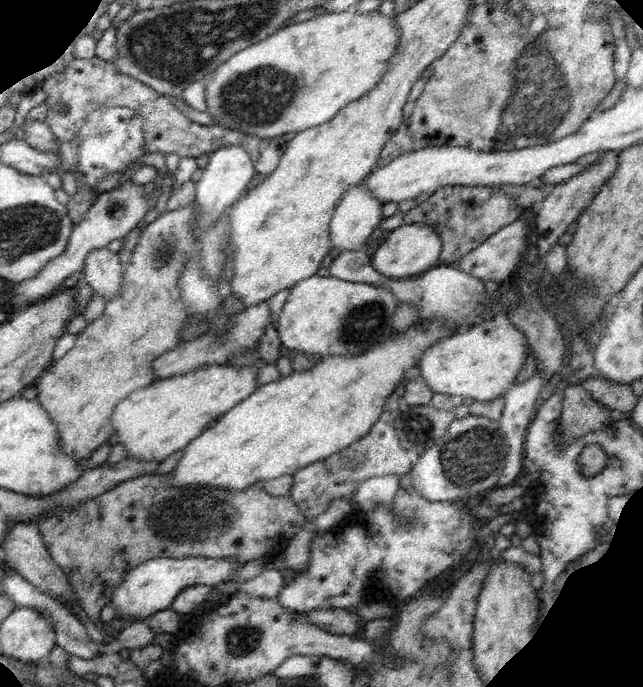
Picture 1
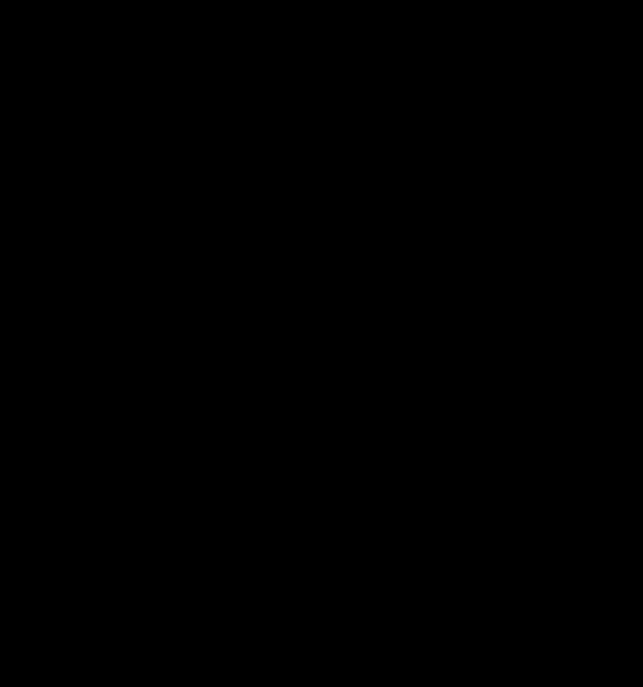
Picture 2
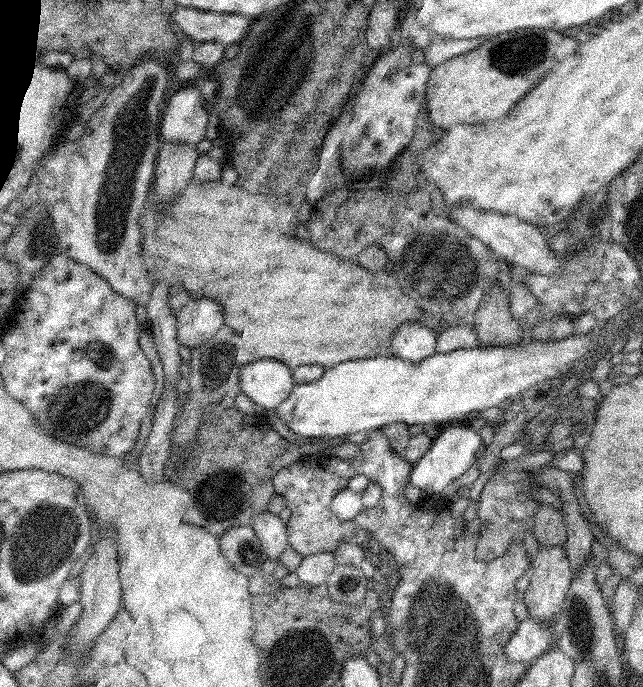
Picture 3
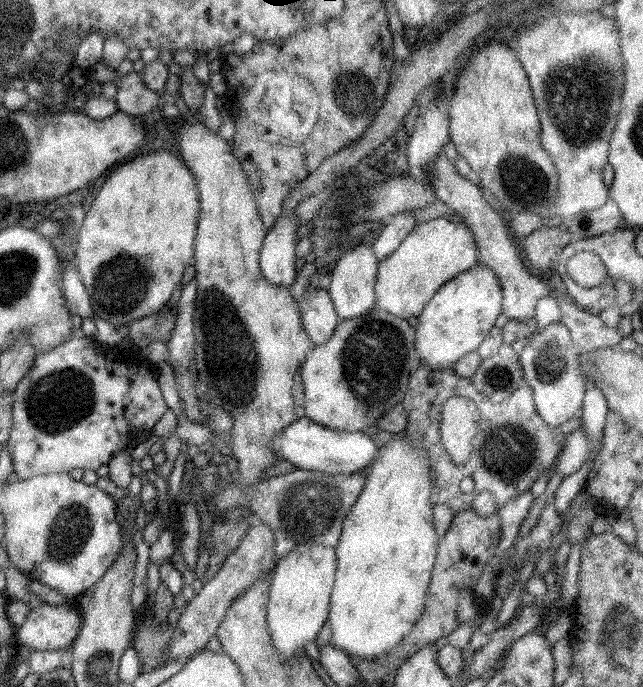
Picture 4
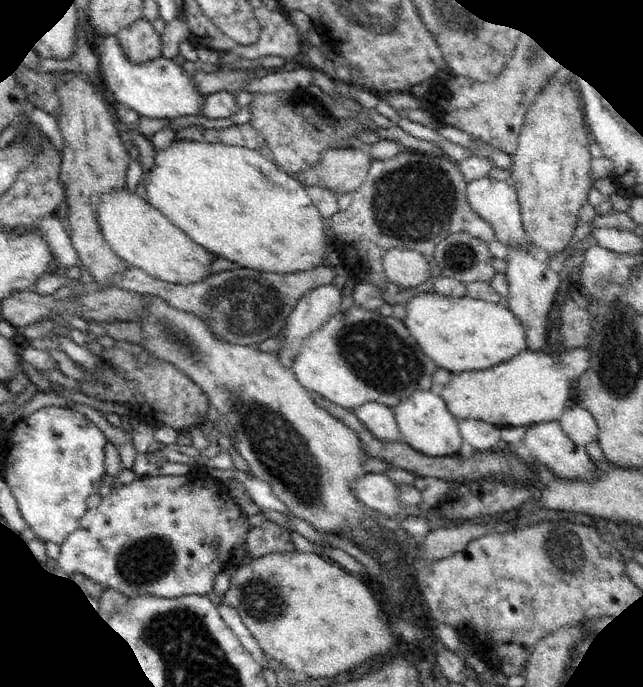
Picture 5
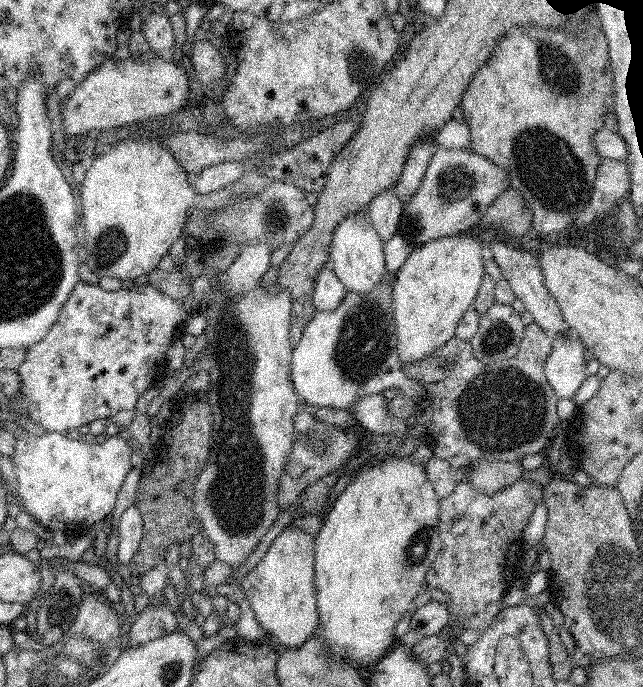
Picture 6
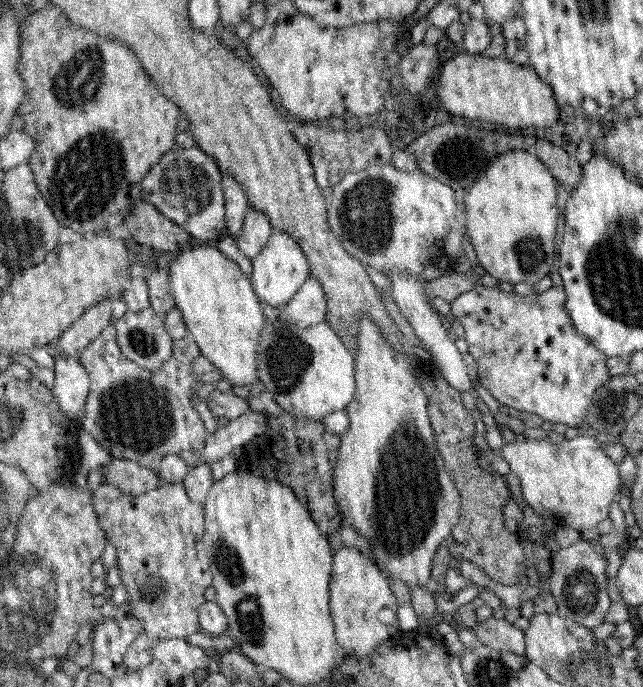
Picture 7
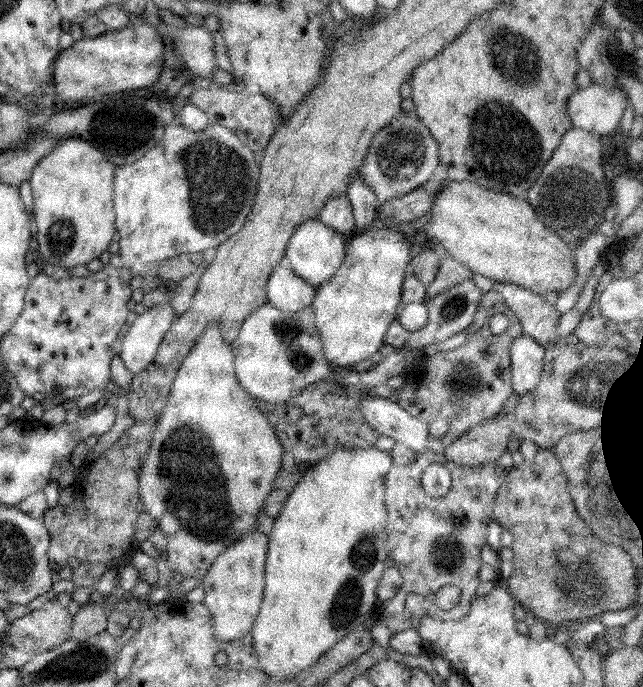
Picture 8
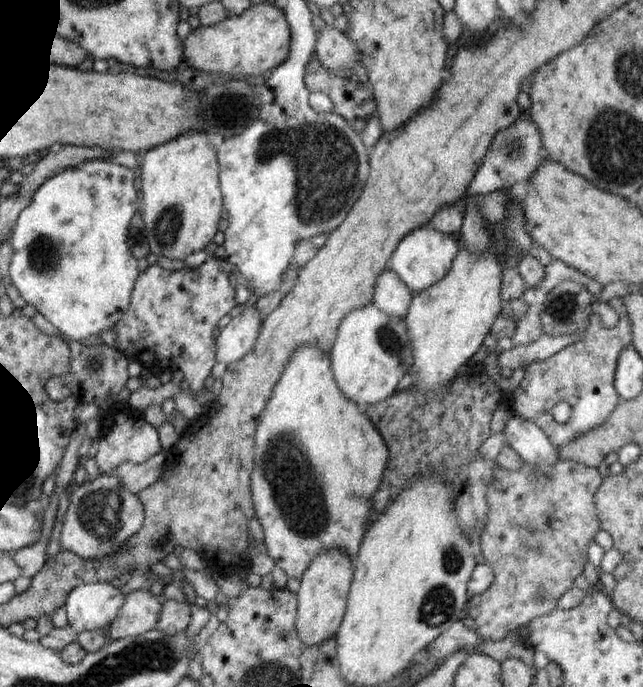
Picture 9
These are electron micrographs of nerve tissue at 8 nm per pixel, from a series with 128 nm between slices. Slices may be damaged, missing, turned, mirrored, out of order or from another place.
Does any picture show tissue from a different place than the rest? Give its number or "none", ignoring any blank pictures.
3

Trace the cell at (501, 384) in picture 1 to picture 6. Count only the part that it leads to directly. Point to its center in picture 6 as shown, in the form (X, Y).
(440, 281)

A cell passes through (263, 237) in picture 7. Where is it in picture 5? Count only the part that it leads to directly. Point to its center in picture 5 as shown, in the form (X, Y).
(481, 435)

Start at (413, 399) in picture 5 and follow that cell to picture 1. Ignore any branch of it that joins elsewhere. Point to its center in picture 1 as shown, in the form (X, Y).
(410, 251)

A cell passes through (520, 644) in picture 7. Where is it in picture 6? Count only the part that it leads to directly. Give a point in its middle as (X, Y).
(155, 623)

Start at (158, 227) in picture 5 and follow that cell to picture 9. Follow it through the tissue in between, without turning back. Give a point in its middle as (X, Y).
(322, 593)

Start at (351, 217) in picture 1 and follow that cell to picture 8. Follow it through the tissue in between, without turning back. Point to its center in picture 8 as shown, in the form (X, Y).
(287, 292)

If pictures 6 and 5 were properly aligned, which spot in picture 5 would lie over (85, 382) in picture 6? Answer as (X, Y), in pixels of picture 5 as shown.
(139, 518)

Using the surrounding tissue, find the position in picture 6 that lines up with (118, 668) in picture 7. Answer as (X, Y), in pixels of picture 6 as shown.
(524, 668)

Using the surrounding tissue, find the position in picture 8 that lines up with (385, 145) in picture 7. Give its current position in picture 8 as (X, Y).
(201, 117)

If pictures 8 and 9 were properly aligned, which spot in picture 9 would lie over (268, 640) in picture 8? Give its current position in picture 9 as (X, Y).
(358, 629)

